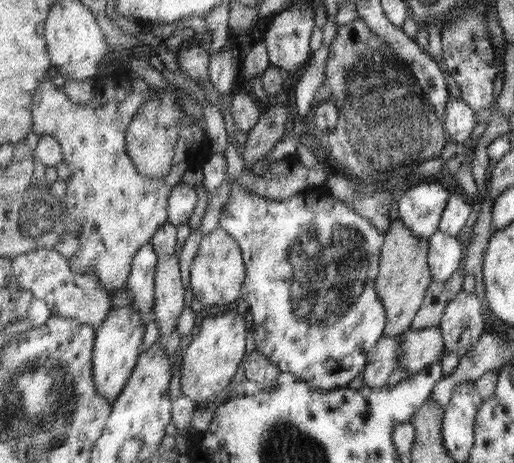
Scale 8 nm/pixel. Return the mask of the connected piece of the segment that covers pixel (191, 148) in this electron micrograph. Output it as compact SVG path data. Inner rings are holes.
M103 77L97 78L97 94L95 98L88 105L80 105L73 103L71 99L67 96L67 93L61 88L60 92L58 88L54 86L54 83L50 83L49 80L46 80L45 83L37 89L37 93L35 94L35 104L33 107L33 116L34 116L34 124L33 124L33 133L38 137L50 135L58 142L60 142L61 147L63 149L64 162L72 171L72 177L68 180L66 186L67 191L64 197L64 201L66 206L68 206L69 215L71 215L73 221L76 223L81 223L81 228L79 229L79 248L75 251L75 254L70 258L70 266L72 266L72 272L80 273L80 274L90 274L94 275L102 284L105 290L114 294L120 290L123 290L127 287L127 283L130 279L131 271L133 268L133 261L135 255L144 247L151 243L154 234L168 221L168 201L170 199L170 195L173 193L173 190L177 187L178 184L182 183L180 179L186 171L196 167L197 164L202 163L207 160L212 155L212 149L210 147L210 142L208 142L208 136L206 136L206 123L202 120L197 122L192 120L192 117L187 116L183 112L183 117L181 117L179 137L178 137L178 146L176 152L175 165L172 167L172 171L170 174L164 179L154 179L148 178L141 174L141 171L138 170L138 167L134 164L132 158L128 153L127 144L126 144L126 133L129 129L130 122L136 117L137 113L140 111L140 108L148 101L148 98L158 92L158 90L150 89L148 87L148 83L144 82L140 78L132 78L130 79L130 89L112 89L112 83L116 83L116 81L110 81L110 78Z

